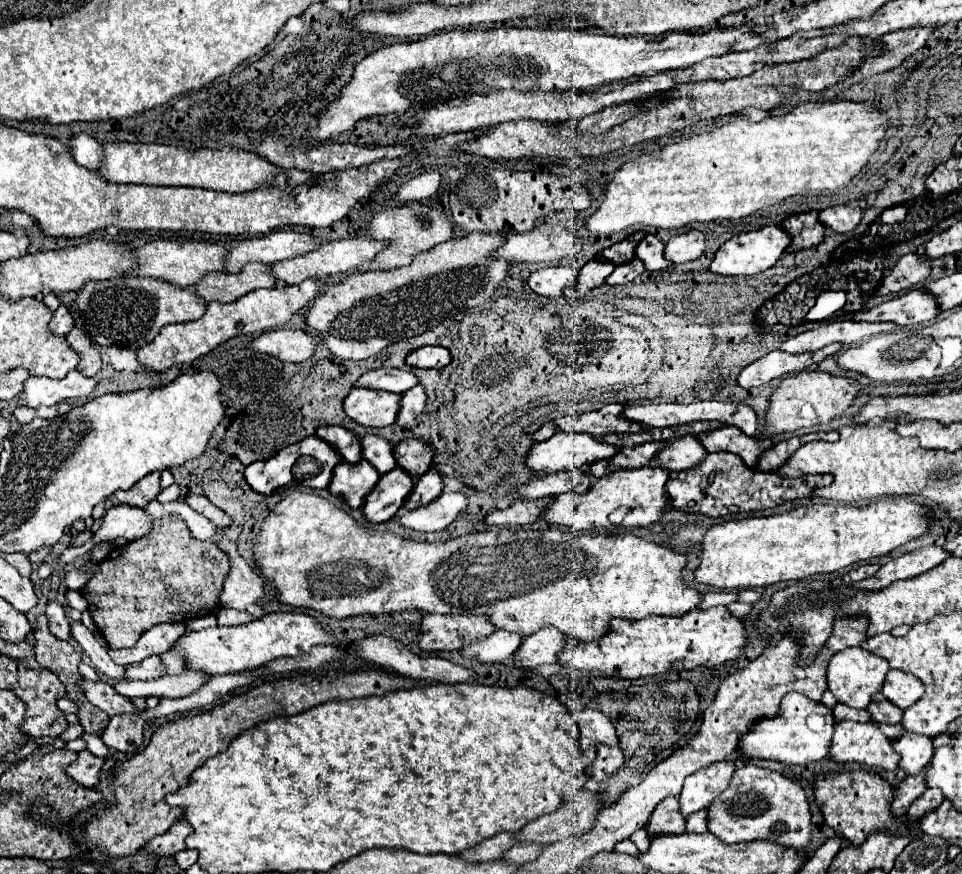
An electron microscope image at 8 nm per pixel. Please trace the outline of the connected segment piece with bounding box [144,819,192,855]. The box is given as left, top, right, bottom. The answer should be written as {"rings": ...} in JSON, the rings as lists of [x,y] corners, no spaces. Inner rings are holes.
{"rings":[[[178,819],[164,835],[154,837],[148,845],[144,845],[146,853],[156,853],[156,855],[176,855],[178,851],[186,849],[184,839],[192,833],[192,827],[188,821]]]}

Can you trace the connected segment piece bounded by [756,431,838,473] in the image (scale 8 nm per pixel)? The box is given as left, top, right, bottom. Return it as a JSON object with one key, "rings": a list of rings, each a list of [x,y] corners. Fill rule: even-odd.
{"rings":[[[828,431],[828,433],[810,433],[810,435],[802,435],[802,437],[792,437],[788,441],[780,441],[774,447],[770,447],[768,451],[764,451],[764,455],[760,457],[758,463],[758,471],[778,471],[778,467],[782,467],[792,453],[796,453],[804,443],[814,441],[814,439],[822,439],[822,441],[836,441],[838,439],[838,431]]]}

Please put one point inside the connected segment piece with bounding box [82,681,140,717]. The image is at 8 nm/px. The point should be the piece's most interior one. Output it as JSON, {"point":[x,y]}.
{"point":[101,694]}

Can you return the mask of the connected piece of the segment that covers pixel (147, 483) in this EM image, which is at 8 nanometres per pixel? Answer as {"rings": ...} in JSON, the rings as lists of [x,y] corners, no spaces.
{"rings":[[[154,471],[144,479],[140,479],[140,483],[136,483],[136,487],[128,489],[128,491],[116,491],[116,497],[120,503],[132,505],[132,507],[146,507],[152,499],[161,491],[160,487],[161,473]]]}

